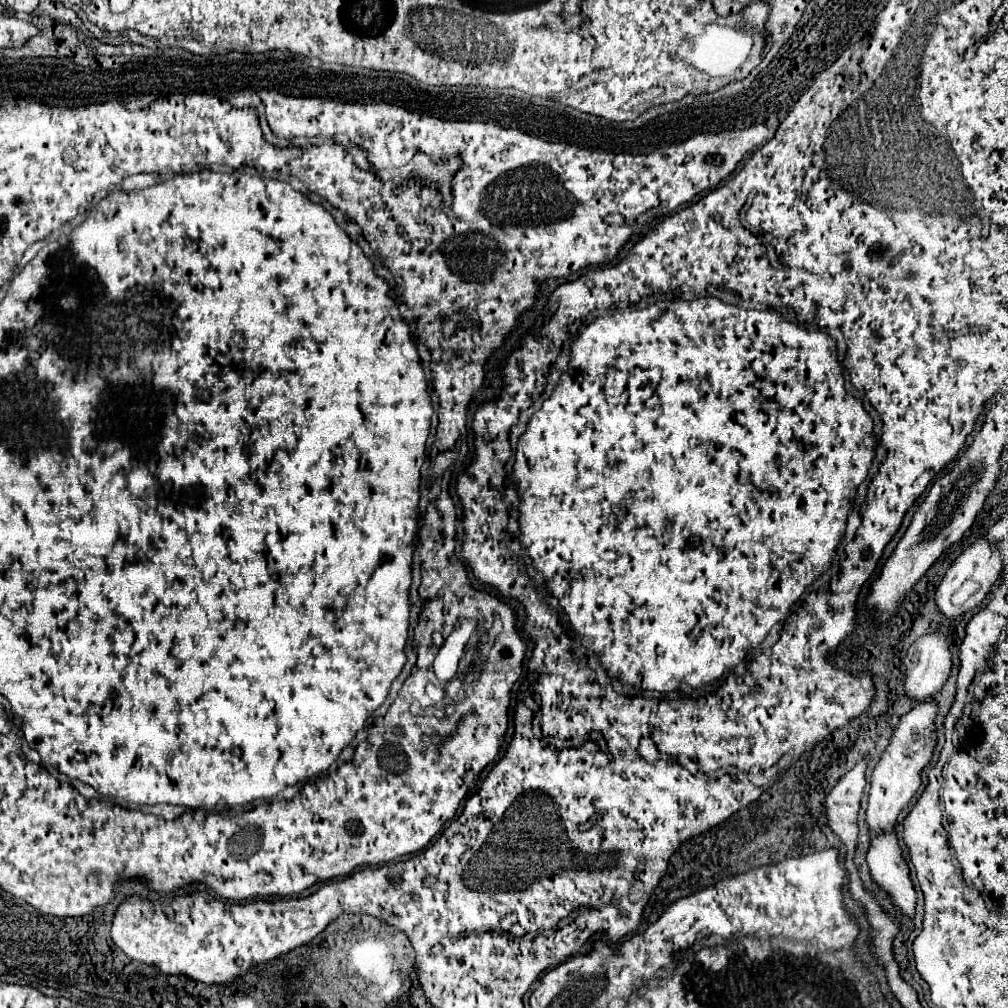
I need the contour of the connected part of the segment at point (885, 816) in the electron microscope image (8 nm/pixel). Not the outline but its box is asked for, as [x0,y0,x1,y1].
[866,700,938,836]

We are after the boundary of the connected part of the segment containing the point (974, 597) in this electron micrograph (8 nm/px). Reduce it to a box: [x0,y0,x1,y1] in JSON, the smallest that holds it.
[936,538,1002,618]

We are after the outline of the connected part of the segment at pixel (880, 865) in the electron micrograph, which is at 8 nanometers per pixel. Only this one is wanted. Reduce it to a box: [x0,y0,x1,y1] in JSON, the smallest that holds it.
[866,830,916,916]

